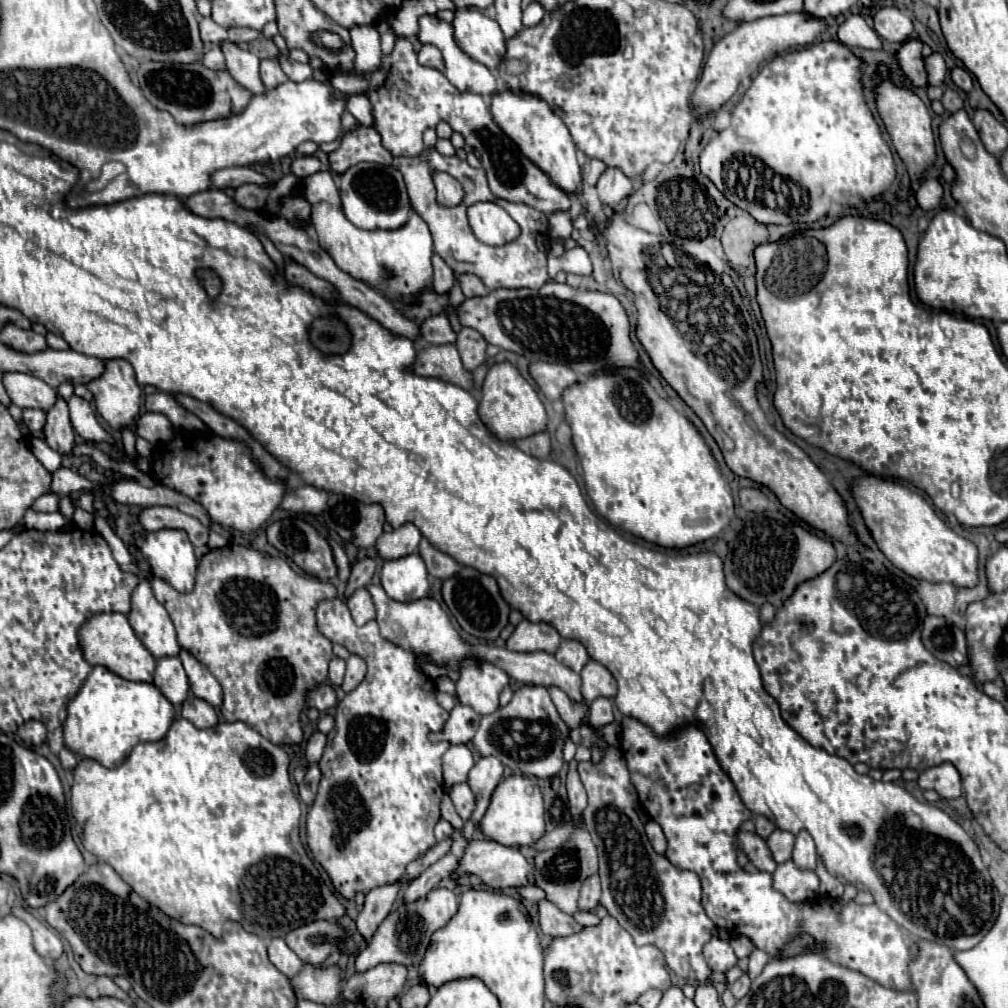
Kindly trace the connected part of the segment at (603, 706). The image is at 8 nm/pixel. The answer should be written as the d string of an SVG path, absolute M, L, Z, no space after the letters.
M598 698L596 702L594 702L594 706L590 706L590 718L588 718L588 722L590 722L590 726L602 726L602 724L608 724L608 722L612 722L614 718L612 718L612 702L610 700L606 700L606 698Z

